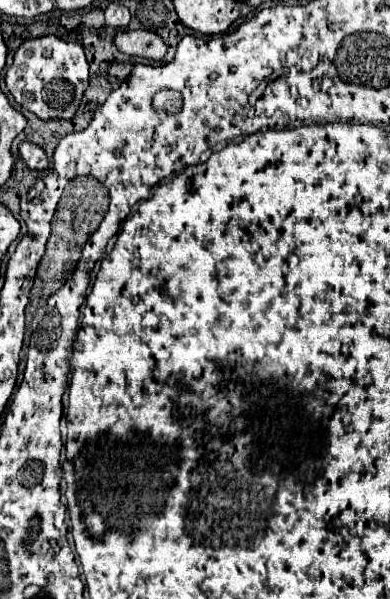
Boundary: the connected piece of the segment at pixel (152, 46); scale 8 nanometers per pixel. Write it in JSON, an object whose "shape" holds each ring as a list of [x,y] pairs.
{"shape":[[[121,30],[115,36],[115,46],[129,56],[141,56],[155,62],[161,62],[167,54],[163,38],[149,30]]]}

